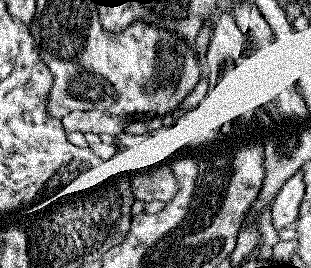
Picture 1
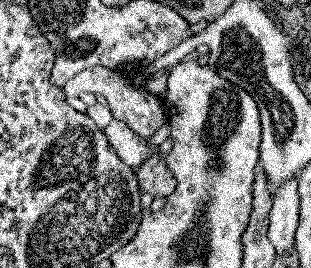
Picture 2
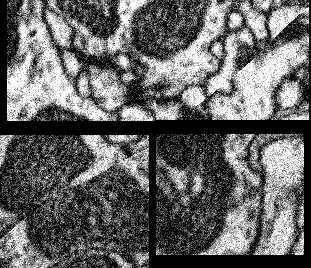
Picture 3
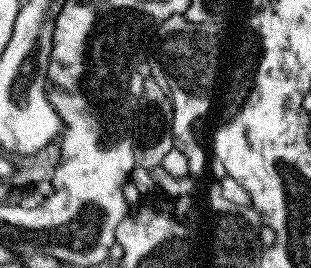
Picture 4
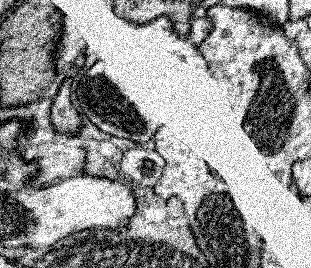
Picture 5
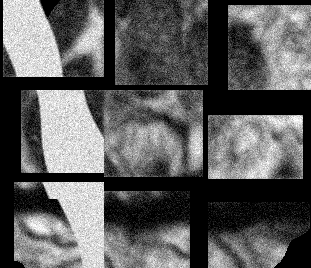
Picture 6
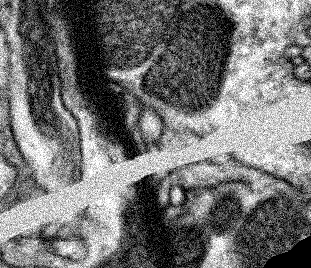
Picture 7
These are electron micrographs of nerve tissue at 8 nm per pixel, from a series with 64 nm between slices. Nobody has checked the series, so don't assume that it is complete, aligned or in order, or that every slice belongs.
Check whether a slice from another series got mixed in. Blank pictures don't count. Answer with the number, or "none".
5

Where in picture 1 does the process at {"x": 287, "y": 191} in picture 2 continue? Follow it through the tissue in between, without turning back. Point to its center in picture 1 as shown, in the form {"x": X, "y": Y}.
{"x": 286, "y": 209}

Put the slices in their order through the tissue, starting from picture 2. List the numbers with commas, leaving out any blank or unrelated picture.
2, 1, 6, 7, 4, 3

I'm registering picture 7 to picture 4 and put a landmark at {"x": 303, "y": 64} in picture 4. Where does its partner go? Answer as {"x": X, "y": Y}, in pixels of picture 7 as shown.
{"x": 278, "y": 25}

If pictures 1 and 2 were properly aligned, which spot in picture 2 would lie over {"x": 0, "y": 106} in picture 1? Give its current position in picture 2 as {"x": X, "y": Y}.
{"x": 12, "y": 73}

